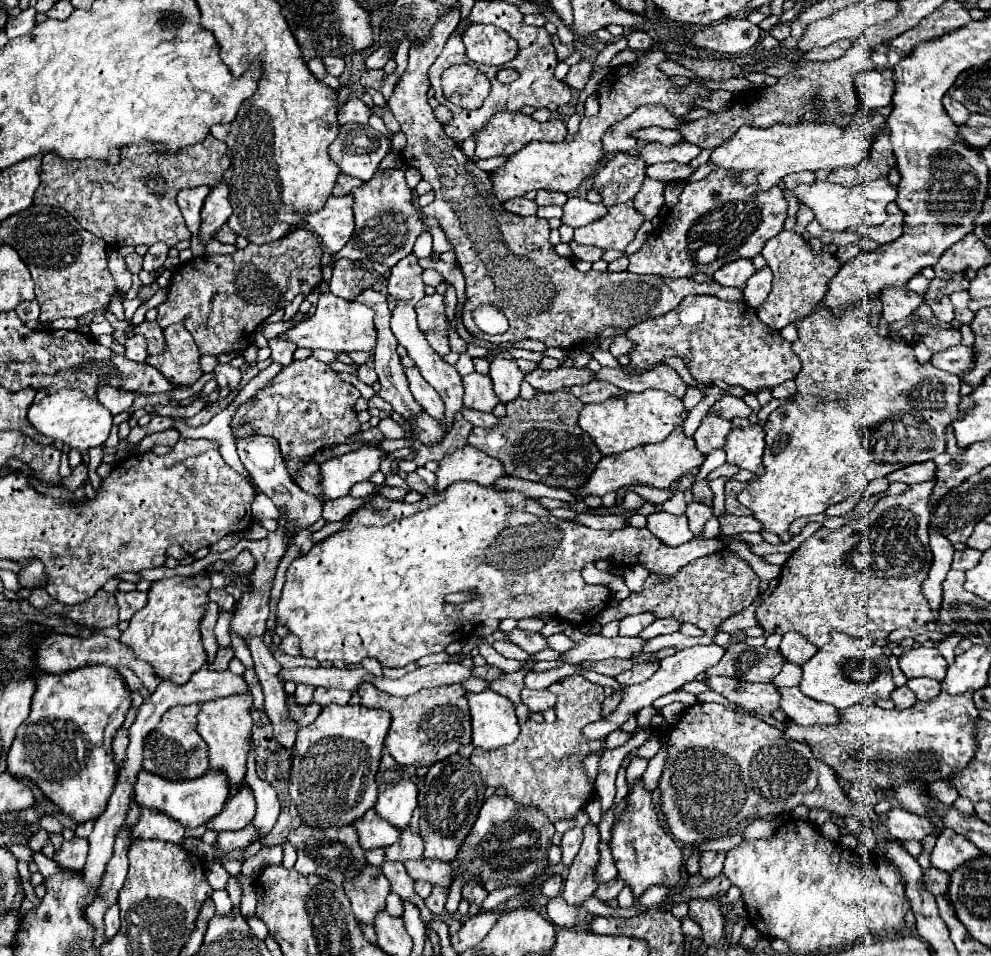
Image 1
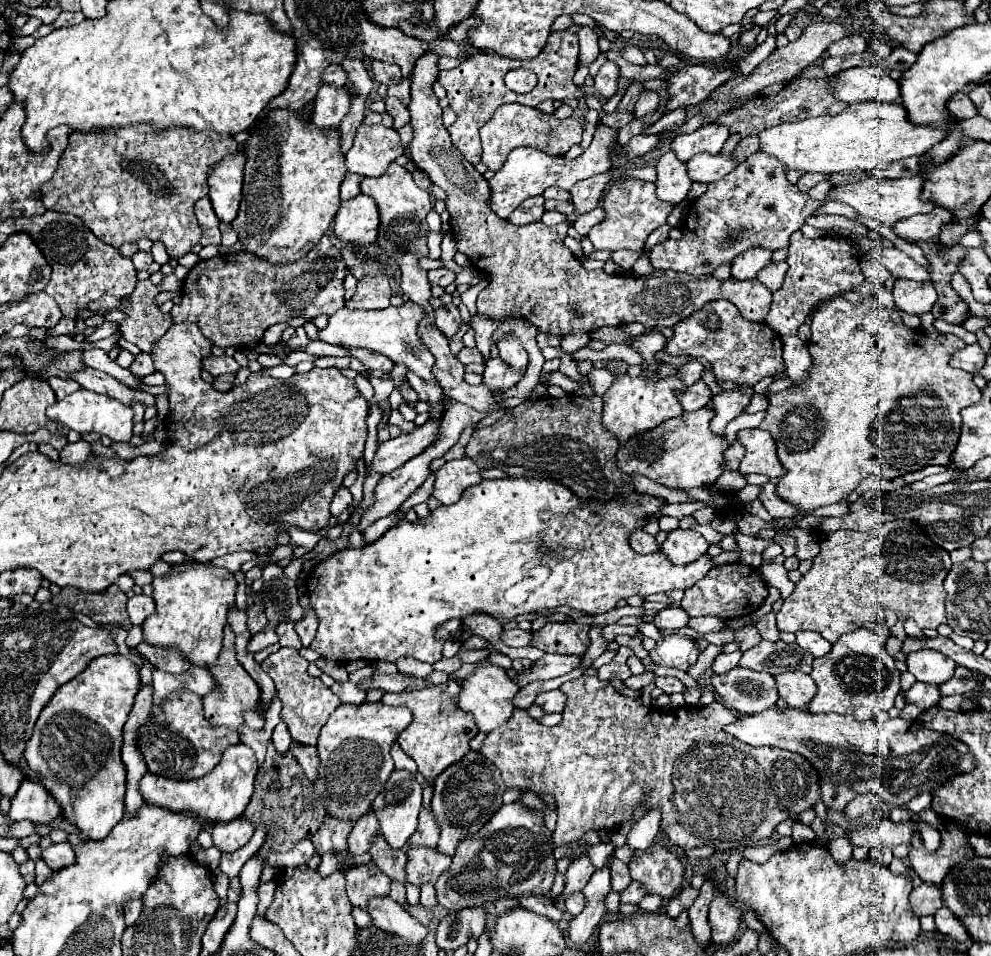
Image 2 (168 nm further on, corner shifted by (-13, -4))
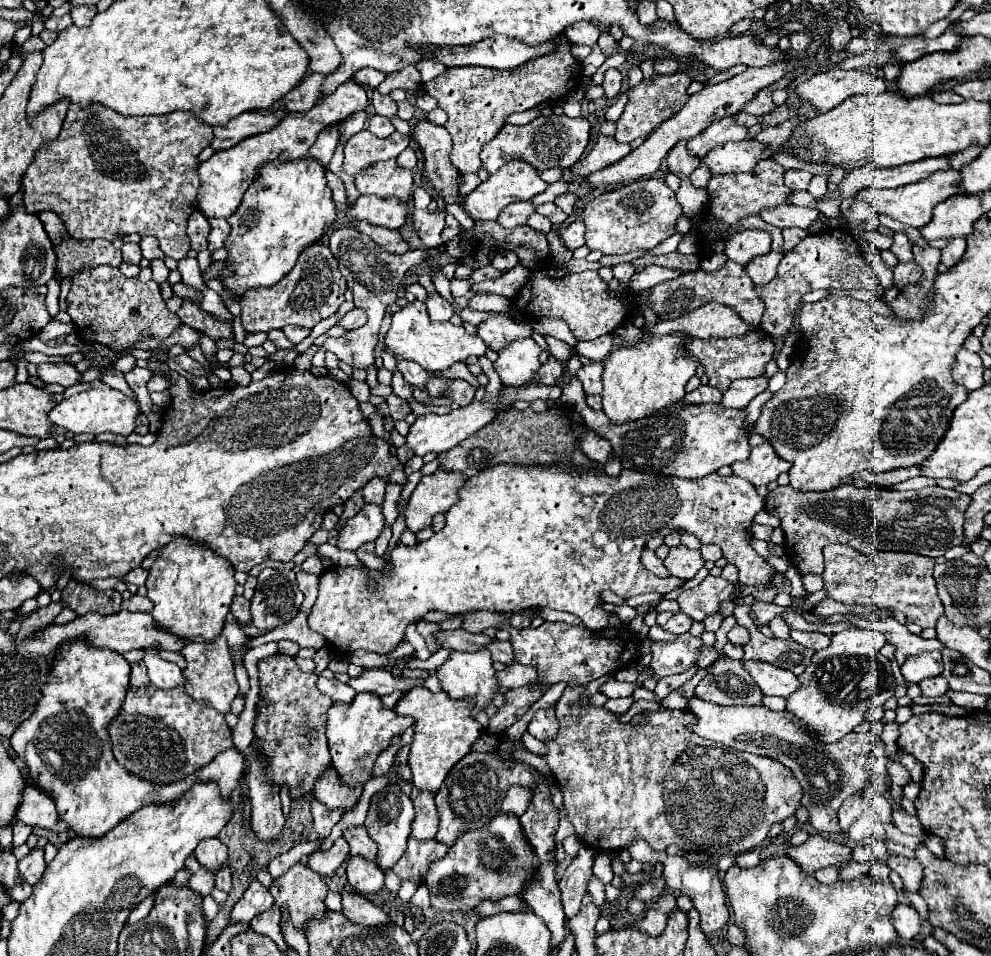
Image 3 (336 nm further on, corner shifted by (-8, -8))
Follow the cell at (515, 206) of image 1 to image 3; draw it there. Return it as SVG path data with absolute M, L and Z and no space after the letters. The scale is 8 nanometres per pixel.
M518 201L518 203L512 203L510 207L502 209L502 215L498 215L498 223L502 227L520 227L520 225L526 225L528 217L534 213L534 205L530 201Z

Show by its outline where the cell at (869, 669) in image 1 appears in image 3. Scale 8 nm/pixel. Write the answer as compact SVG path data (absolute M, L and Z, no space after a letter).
M846 629L846 631L834 633L834 635L832 635L832 643L830 643L824 651L818 651L818 653L814 655L812 663L804 669L804 673L798 675L800 687L798 687L798 691L794 691L794 695L790 695L790 697L786 699L786 711L792 713L796 719L800 719L802 729L806 729L808 733L812 733L820 743L834 743L834 741L840 741L844 735L848 735L856 725L860 725L860 723L864 721L864 713L866 713L868 709L872 709L872 707L876 707L876 705L884 705L884 703L894 695L896 681L894 681L894 675L892 675L892 667L890 667L890 661L888 661L886 657L882 657L882 653L880 653L880 649L884 647L884 643L886 643L886 639L884 639L884 635L882 635L880 631L868 631L868 629Z

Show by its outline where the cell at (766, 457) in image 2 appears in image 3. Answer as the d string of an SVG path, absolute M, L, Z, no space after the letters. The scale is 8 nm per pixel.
M758 433L750 435L750 447L752 453L746 461L738 461L732 465L734 475L750 481L754 487L768 485L770 481L776 481L780 473L786 473L790 469L790 463L778 457L772 451L772 445Z

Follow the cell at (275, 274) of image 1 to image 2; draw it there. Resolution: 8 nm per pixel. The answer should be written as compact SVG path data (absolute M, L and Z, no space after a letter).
M323 235L321 241L307 253L307 257L295 261L295 263L267 263L267 259L259 259L251 253L227 253L217 255L207 261L199 261L183 281L181 291L181 303L173 305L171 317L173 323L185 323L193 321L201 333L221 349L237 347L237 349L255 349L263 333L281 321L289 321L291 317L305 317L311 321L313 317L327 313L333 315L339 311L343 303L343 277L345 277L345 261L341 257L339 247L331 241L331 237Z

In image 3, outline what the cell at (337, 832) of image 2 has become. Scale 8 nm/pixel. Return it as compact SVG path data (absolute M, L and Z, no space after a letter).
M312 799L310 803L310 811L312 811L312 821L314 821L314 831L318 833L318 837L328 837L332 827L342 817L342 811L328 809L324 803L318 803L316 799Z

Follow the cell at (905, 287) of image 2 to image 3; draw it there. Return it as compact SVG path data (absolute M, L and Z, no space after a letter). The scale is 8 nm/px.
M908 261L908 263L896 263L894 267L894 283L898 285L898 289L902 289L904 285L916 283L922 277L922 267L916 261Z

